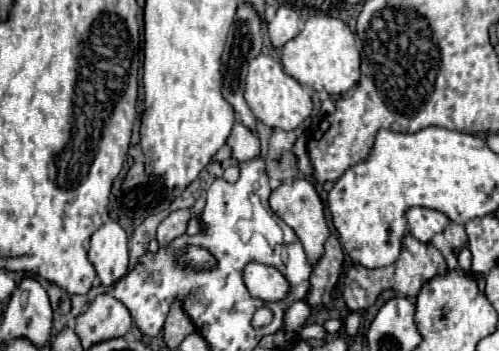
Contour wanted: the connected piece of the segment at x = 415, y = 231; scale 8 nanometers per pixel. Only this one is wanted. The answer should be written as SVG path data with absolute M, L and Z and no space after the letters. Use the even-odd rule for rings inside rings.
M412 207L406 211L406 219L408 219L408 229L410 233L420 241L420 243L430 243L430 239L436 233L442 233L446 229L446 225L450 223L450 219L434 209L426 209L426 207Z

